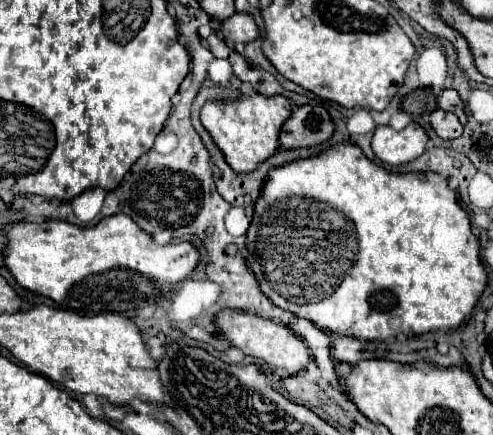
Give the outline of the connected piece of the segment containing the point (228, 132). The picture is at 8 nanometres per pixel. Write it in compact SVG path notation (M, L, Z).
M240 96L238 102L208 102L202 108L202 124L224 152L230 168L238 174L250 174L256 170L256 166L260 166L260 162L276 154L280 148L280 130L284 128L284 122L290 114L292 102L284 96Z

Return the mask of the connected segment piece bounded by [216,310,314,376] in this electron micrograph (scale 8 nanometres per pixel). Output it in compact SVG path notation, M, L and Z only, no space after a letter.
M224 310L216 318L216 332L218 332L218 336L226 338L232 346L240 348L246 356L262 358L274 370L286 372L286 376L302 374L308 368L308 364L314 362L308 346L298 336L294 336L294 332L290 328L282 328L282 326L278 326L272 320L266 320L266 318Z

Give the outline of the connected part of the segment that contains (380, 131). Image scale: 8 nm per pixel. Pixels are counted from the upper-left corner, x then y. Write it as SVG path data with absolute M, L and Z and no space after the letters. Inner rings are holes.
M410 122L400 132L390 126L378 126L372 138L372 150L386 164L408 164L428 150L428 134L418 122Z

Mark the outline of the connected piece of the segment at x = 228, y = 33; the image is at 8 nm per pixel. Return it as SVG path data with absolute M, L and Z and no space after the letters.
M236 12L226 22L222 22L222 32L224 32L226 42L230 44L248 44L248 42L258 40L262 34L254 18L242 12Z

